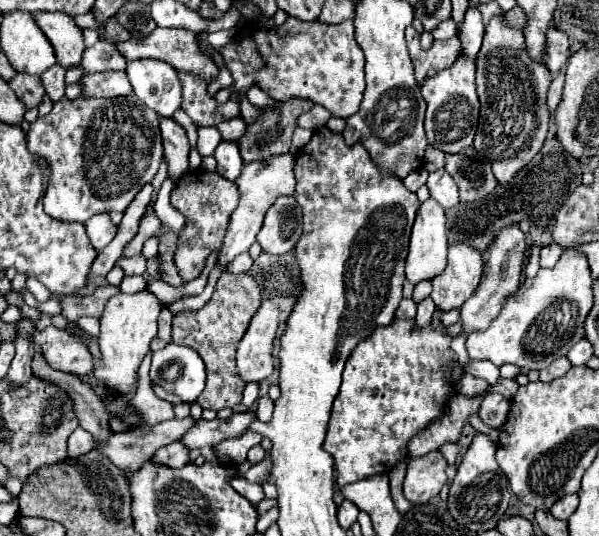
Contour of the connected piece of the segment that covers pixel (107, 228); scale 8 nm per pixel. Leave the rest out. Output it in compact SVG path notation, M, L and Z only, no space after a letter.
M96 214L96 216L92 216L90 220L84 222L84 226L86 226L86 234L90 238L90 244L96 250L102 250L106 244L110 244L112 238L118 232L118 228L112 224L112 220L110 220L108 214Z

